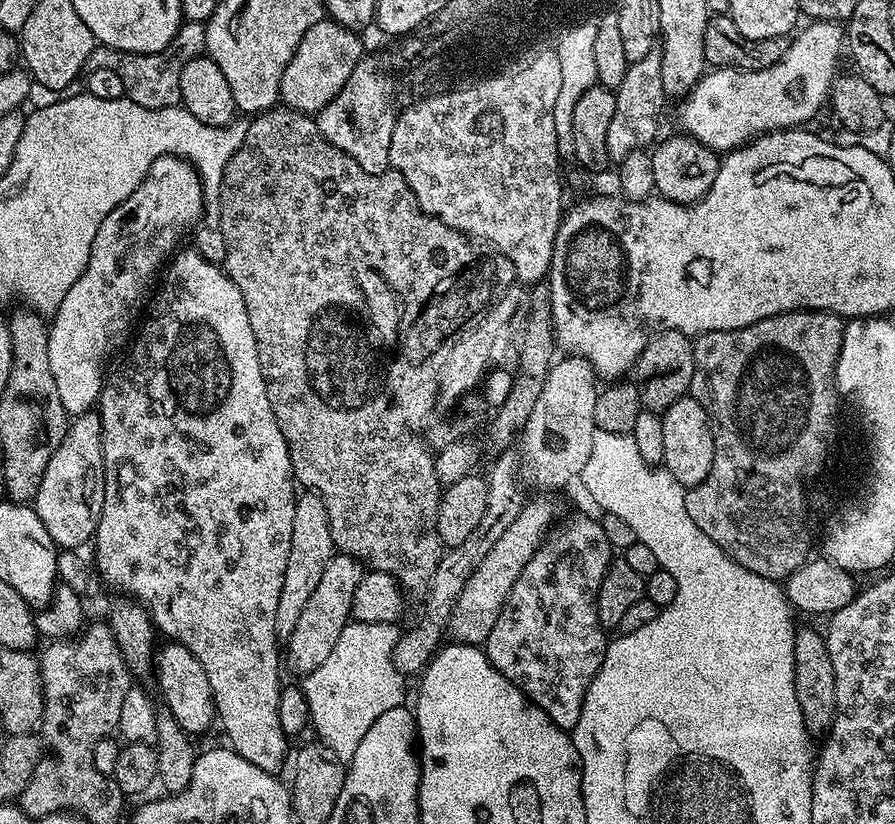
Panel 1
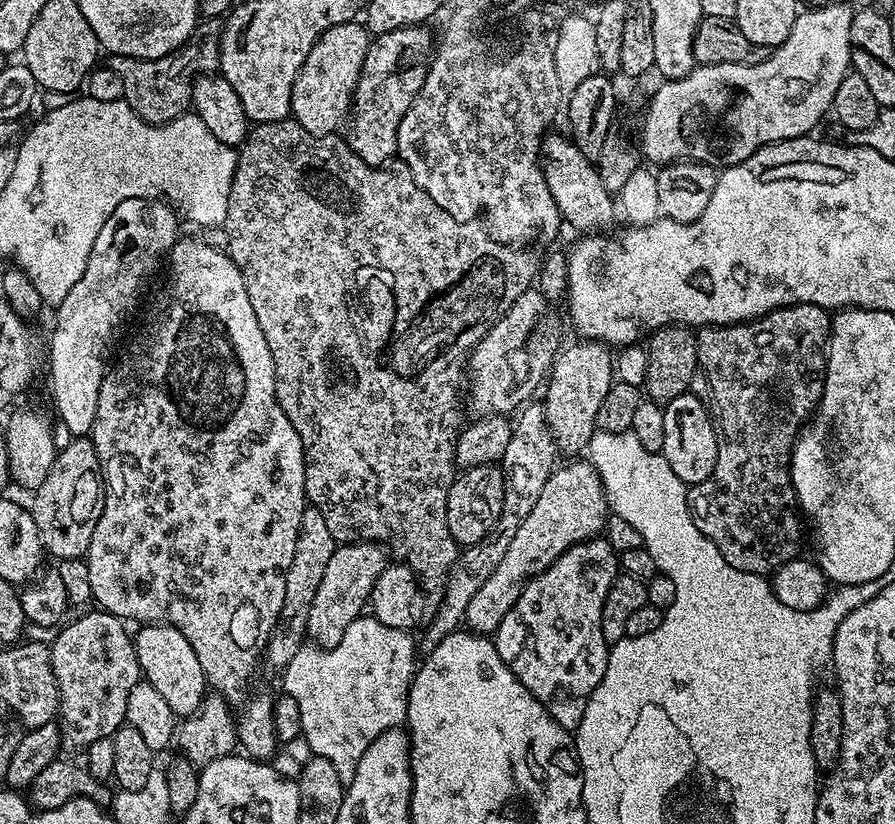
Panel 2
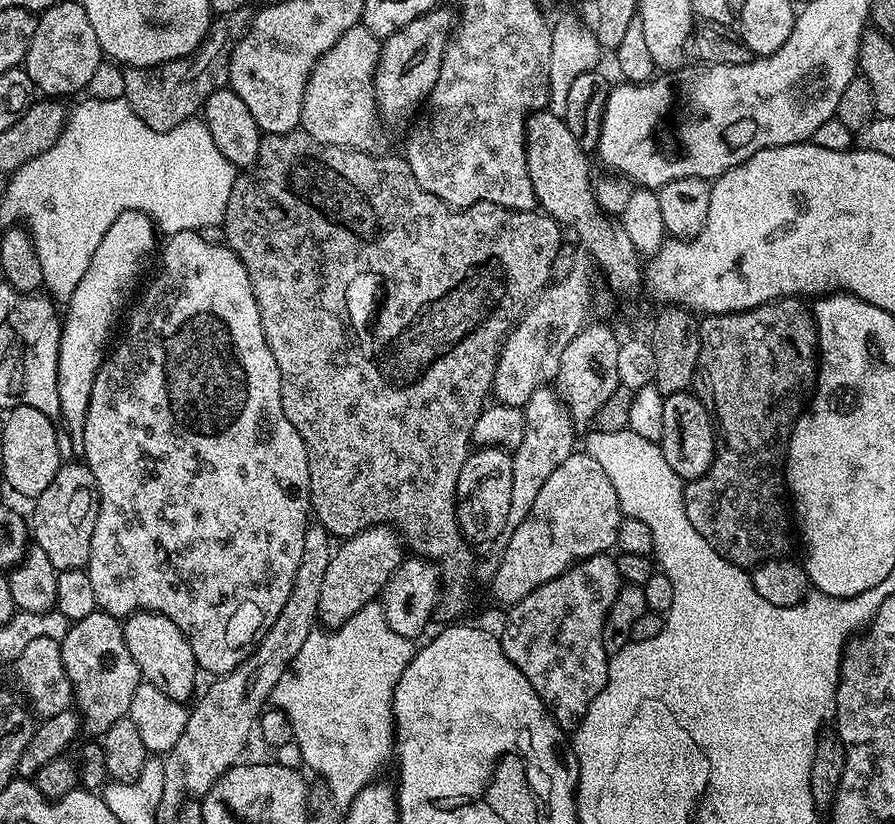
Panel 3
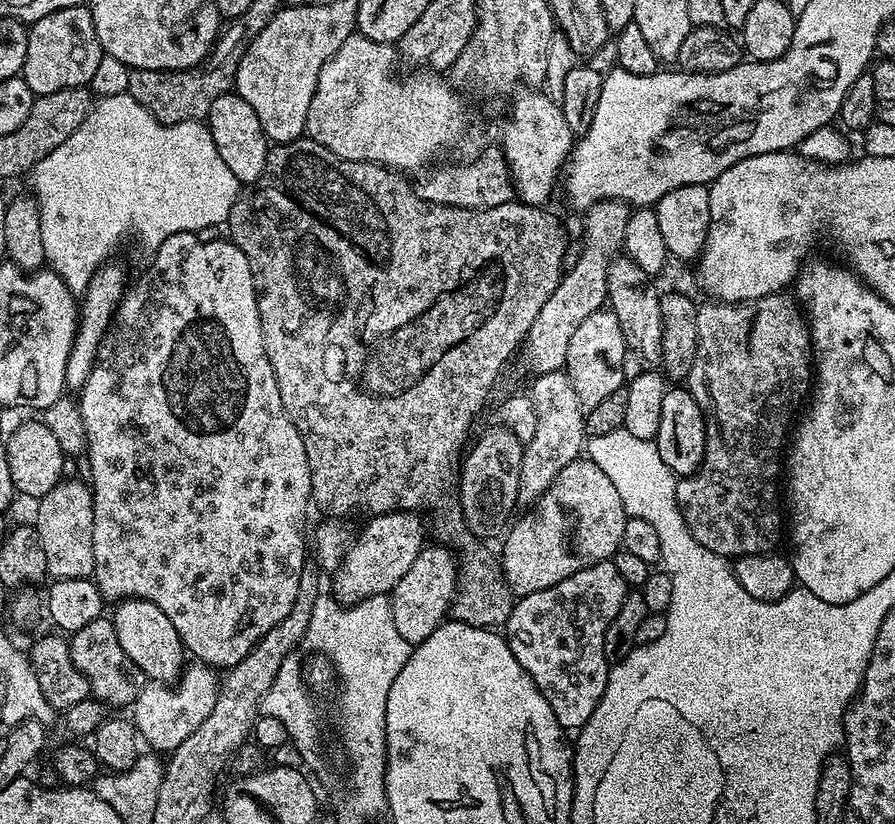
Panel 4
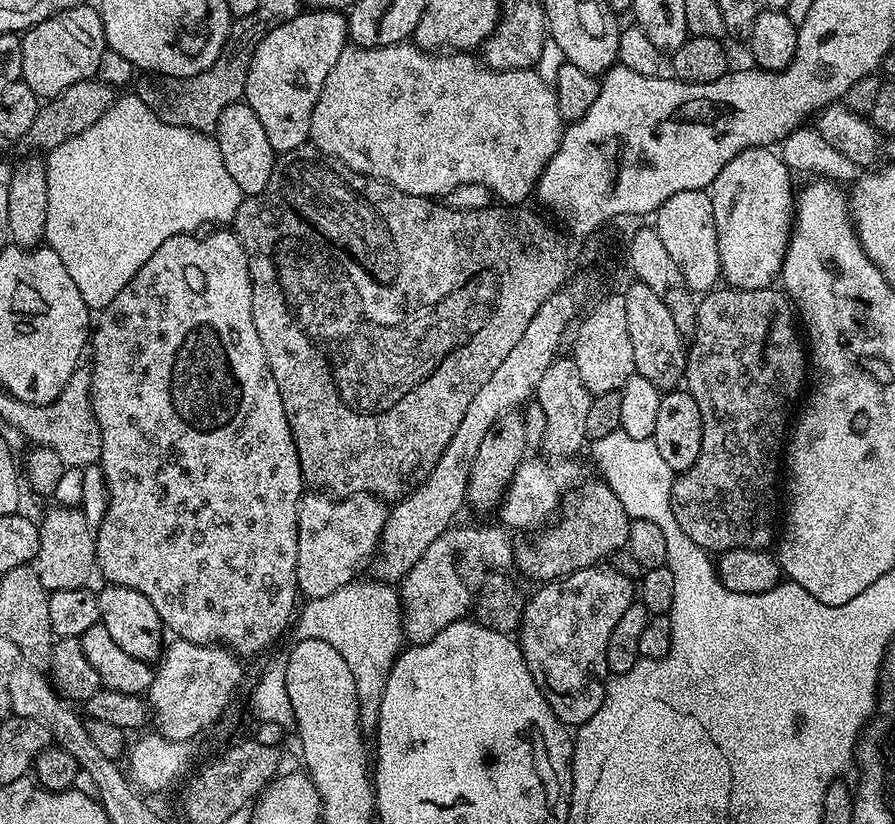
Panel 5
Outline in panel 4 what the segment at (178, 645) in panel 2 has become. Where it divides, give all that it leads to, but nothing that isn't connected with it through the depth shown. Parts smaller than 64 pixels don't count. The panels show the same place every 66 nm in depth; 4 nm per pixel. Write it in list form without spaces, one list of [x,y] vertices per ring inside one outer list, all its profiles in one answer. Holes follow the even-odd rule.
[[[122,600],[111,609],[110,619],[118,634],[118,646],[126,650],[130,662],[142,670],[149,681],[157,684],[175,685],[186,668],[186,649],[182,638],[178,638],[178,630],[174,630],[174,622],[154,606],[154,602],[145,600]]]

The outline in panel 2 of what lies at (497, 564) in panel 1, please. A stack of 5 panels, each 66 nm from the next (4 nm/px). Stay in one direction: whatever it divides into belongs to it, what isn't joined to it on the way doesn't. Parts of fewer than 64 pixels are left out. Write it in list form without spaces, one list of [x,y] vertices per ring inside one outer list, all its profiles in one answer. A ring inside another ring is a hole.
[[[591,461],[557,467],[542,488],[530,514],[519,524],[501,561],[467,606],[465,625],[477,635],[491,635],[512,608],[528,581],[556,561],[572,544],[597,537],[608,517],[601,480]]]

